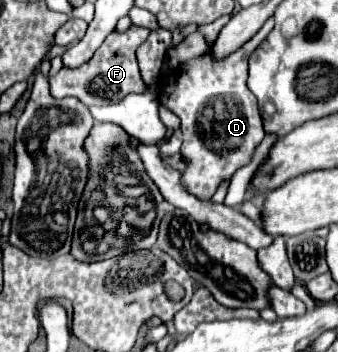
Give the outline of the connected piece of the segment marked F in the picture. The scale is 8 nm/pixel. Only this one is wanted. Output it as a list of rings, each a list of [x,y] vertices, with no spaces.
[[[129,28],[123,34],[109,34],[105,38],[105,42],[97,48],[97,52],[93,54],[93,58],[89,62],[85,62],[83,66],[69,70],[69,68],[61,68],[55,76],[49,78],[51,82],[51,92],[57,98],[65,98],[65,96],[75,96],[79,98],[83,104],[91,106],[107,106],[107,104],[117,104],[121,102],[125,96],[129,94],[143,94],[147,90],[155,90],[155,86],[147,86],[139,74],[139,66],[137,66],[137,58],[135,58],[135,50],[147,40],[149,30],[145,28]]]

